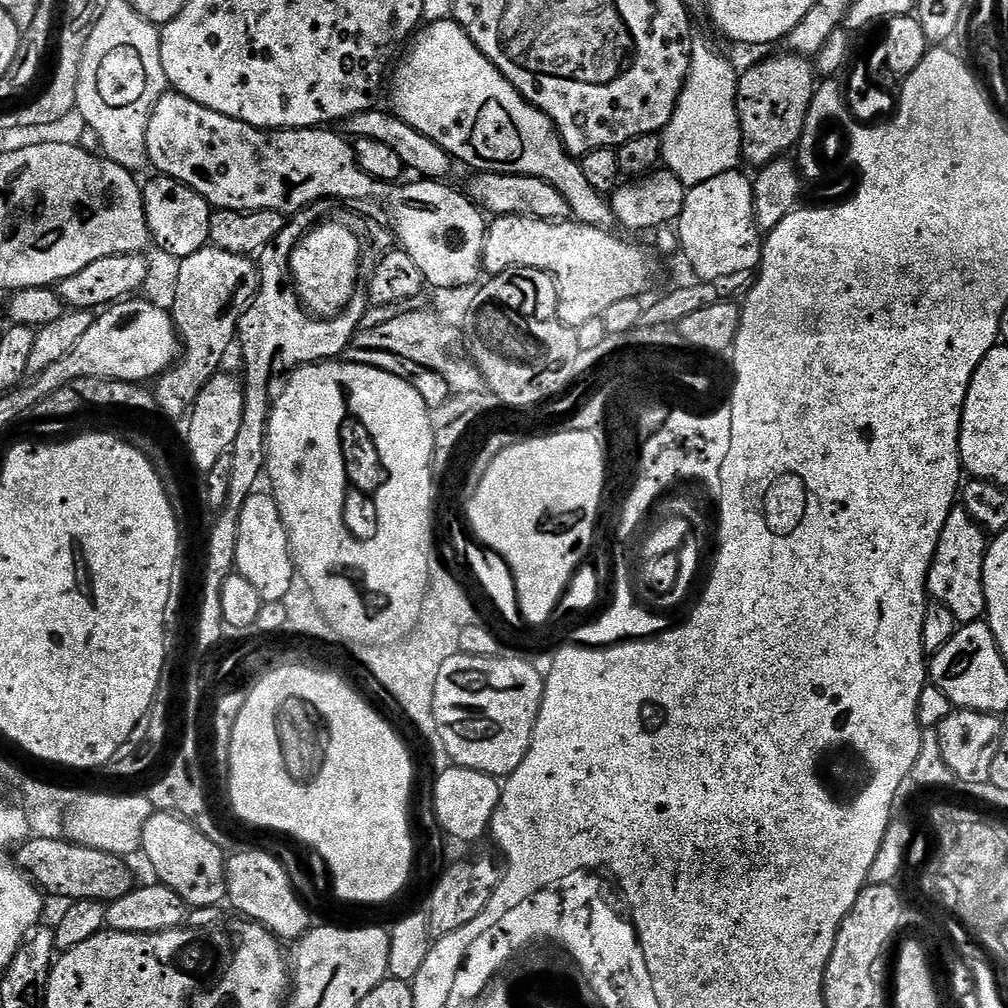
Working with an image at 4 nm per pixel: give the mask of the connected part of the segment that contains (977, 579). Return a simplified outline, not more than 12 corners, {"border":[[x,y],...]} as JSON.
{"border":[[963,506],[942,526],[928,595],[957,625],[985,619],[989,537]]}

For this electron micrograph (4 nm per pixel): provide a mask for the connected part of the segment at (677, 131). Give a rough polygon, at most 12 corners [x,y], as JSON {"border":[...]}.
{"border":[[693,43],[662,133],[662,164],[690,189],[737,171],[735,68]]}

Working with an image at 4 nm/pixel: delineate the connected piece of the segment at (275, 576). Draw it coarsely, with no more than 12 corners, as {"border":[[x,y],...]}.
{"border":[[253,492],[238,522],[235,571],[263,603],[297,579],[276,501]]}

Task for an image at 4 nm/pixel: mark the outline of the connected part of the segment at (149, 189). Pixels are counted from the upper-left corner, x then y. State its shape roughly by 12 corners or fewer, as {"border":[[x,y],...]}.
{"border":[[169,176],[143,185],[148,235],[177,261],[209,247],[213,207]]}

